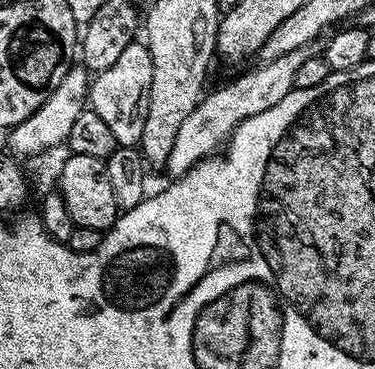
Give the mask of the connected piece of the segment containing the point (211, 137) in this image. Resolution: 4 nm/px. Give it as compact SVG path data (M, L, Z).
M308 48L296 49L287 55L279 55L273 61L266 61L258 64L258 69L249 69L242 77L234 79L230 85L225 85L222 89L206 92L202 96L200 103L183 119L183 124L179 127L179 135L175 137L175 147L171 147L167 169L173 172L174 178L182 177L193 165L212 158L217 148L228 142L233 136L239 123L251 119L251 115L259 115L267 111L267 107L275 107L283 95L287 95L294 87L295 71L299 71L302 63L307 63L311 55Z

